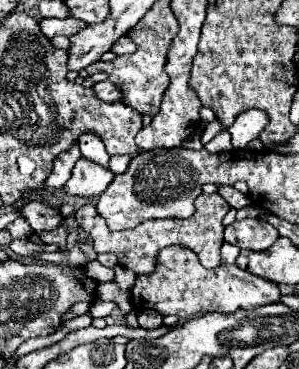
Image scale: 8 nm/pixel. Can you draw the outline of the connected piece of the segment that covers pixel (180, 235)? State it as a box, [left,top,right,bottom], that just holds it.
[73,193,229,275]

